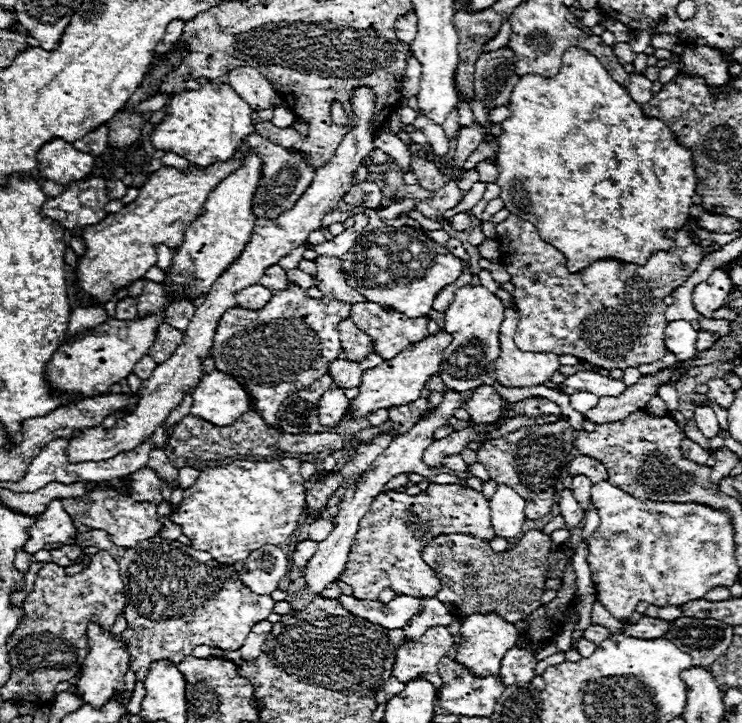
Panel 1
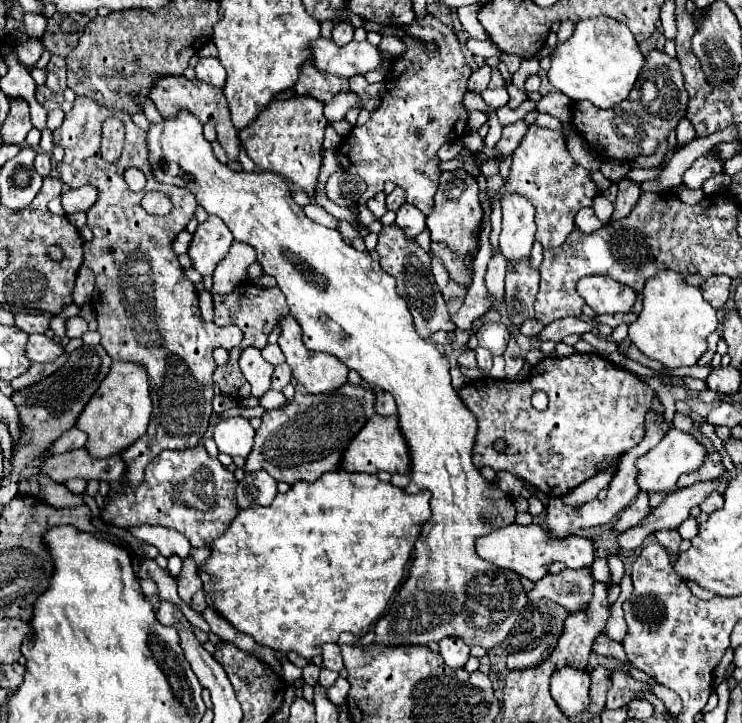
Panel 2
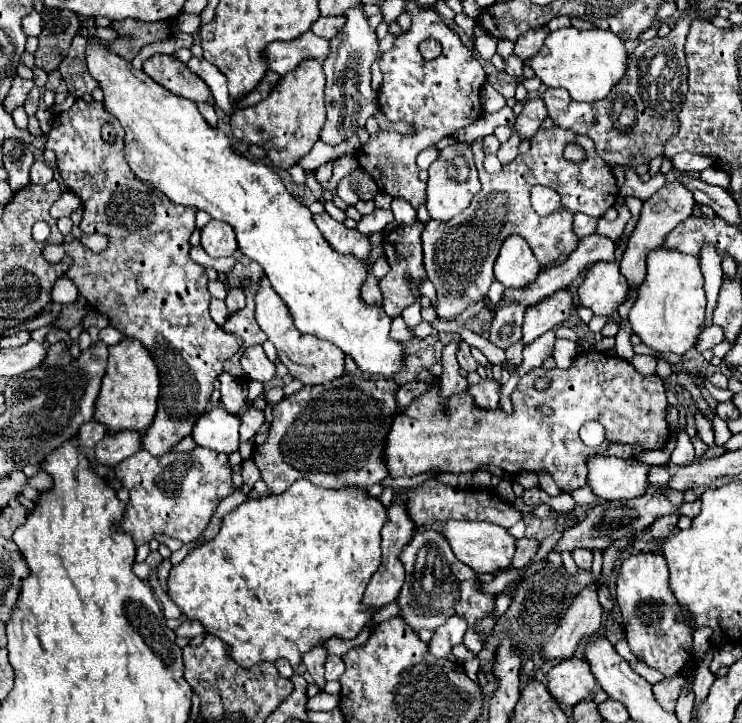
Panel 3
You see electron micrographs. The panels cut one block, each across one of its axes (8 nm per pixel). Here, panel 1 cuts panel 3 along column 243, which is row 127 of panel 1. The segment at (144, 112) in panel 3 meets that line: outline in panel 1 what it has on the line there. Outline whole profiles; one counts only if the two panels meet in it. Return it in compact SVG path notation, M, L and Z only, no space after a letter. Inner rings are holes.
M204 84L198 90L186 90L182 94L172 96L172 104L164 120L154 128L150 142L156 150L174 152L196 166L210 166L216 162L226 162L234 156L234 148L238 148L238 144L254 130L250 114L252 114L252 108L228 84Z

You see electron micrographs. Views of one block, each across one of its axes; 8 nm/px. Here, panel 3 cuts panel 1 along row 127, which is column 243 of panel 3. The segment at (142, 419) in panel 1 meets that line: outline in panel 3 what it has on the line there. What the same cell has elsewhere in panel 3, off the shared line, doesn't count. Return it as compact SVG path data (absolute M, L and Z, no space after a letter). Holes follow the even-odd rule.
M252 346L252 348L246 348L242 352L242 368L244 368L244 374L250 378L250 380L258 380L258 382L270 382L274 376L276 376L276 366L268 360L268 356L264 354L262 346Z

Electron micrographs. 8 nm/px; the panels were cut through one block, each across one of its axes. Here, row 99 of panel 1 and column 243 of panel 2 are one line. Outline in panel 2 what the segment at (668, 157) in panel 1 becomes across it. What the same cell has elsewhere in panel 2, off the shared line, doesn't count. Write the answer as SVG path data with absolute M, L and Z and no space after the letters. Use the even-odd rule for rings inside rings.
M326 472L314 482L296 482L286 494L278 494L270 506L252 506L248 510L240 510L238 516L232 520L230 528L224 532L224 536L216 538L216 544L212 544L212 554L208 562L198 568L198 576L204 582L208 606L216 608L234 628L240 632L250 634L258 644L268 646L272 650L282 652L298 652L302 658L310 660L312 656L322 654L322 644L336 642L342 632L352 632L356 636L364 636L372 630L376 620L382 616L388 600L396 594L398 586L402 584L406 576L406 564L412 558L412 548L420 536L420 528L430 520L430 492L420 490L418 494L408 494L402 488L396 488L390 482L380 482L376 476L366 472Z

